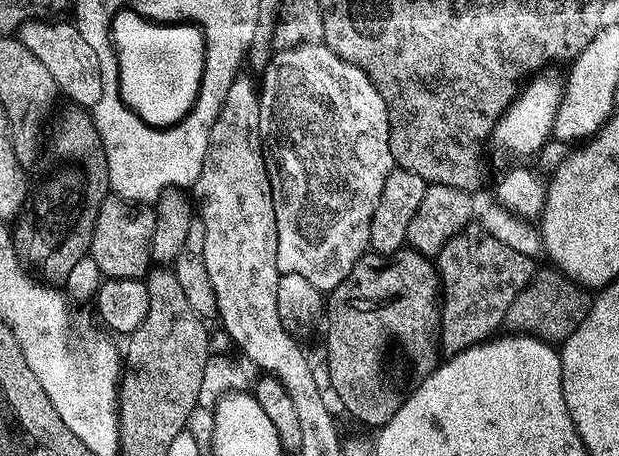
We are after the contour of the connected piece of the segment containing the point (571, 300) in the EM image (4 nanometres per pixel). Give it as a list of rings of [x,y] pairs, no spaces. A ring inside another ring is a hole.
[[[539,269],[530,279],[530,283],[522,289],[520,296],[512,300],[512,308],[508,308],[504,323],[505,329],[510,329],[507,331],[511,335],[561,344],[568,336],[572,336],[572,332],[576,332],[578,325],[588,316],[592,301],[591,291],[581,286],[579,282],[571,280],[561,270],[549,269]]]

